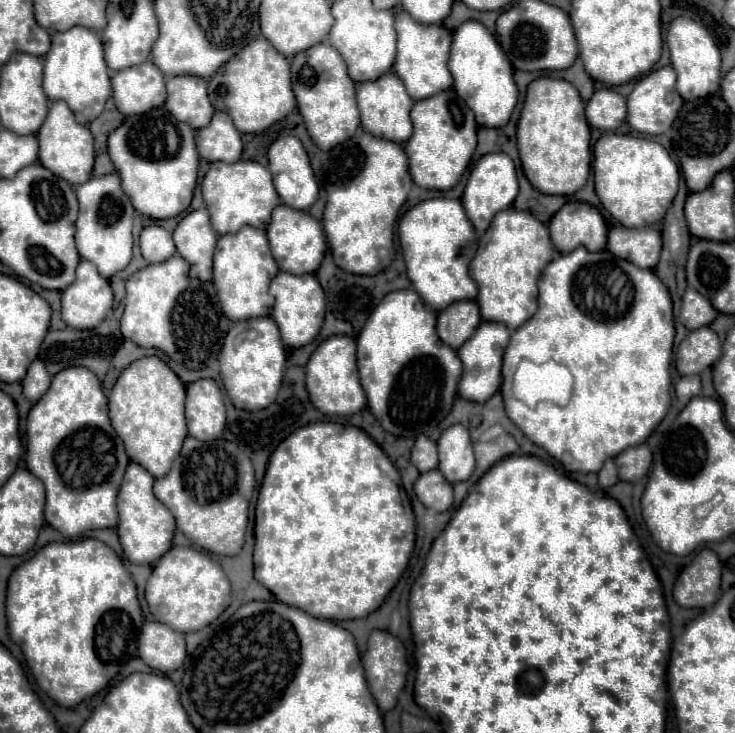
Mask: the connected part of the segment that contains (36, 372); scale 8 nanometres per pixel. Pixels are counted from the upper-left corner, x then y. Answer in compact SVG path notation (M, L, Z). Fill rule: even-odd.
M35 360L29 370L27 370L27 376L23 380L23 394L27 400L31 402L37 402L49 388L51 384L51 376L45 368L45 364L41 360Z

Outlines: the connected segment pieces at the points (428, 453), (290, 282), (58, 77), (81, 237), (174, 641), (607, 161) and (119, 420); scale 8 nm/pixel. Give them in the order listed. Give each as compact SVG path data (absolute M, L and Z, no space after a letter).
M421 434L411 450L411 464L423 474L427 470L435 470L437 462L437 444Z
M279 272L273 282L269 292L275 296L275 306L273 306L273 320L277 322L281 330L283 344L289 348L301 348L319 334L323 318L325 318L325 294L321 284L317 282L315 274L287 274Z
M73 26L67 32L53 34L53 46L45 56L43 90L49 100L67 102L75 112L77 122L81 124L89 124L103 112L105 102L111 96L111 78L103 58L103 44L97 32L85 26Z
M107 174L101 178L91 178L85 184L77 186L77 200L79 200L79 218L75 222L77 234L77 250L79 256L93 262L103 274L103 278L111 278L113 274L121 272L131 260L133 248L133 206L129 198L121 190L121 180L117 174Z
M145 622L139 636L139 658L159 672L175 672L187 656L185 636L167 624Z
M607 132L597 140L593 156L595 192L617 222L639 228L663 220L679 188L679 168L661 144L647 138Z
M157 356L135 360L123 370L109 394L109 418L133 462L139 462L153 478L171 470L187 436L185 426L185 384Z

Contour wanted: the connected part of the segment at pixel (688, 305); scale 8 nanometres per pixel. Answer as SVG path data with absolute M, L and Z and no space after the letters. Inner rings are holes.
M687 288L683 294L683 308L681 308L681 324L687 330L697 330L701 326L709 326L717 316L717 310L699 294L697 290Z

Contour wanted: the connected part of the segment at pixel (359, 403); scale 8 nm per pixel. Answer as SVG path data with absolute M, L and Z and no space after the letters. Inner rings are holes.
M331 336L317 346L311 354L307 368L307 392L313 406L323 414L351 416L365 408L365 392L359 384L357 360L355 360L355 338L351 336Z

